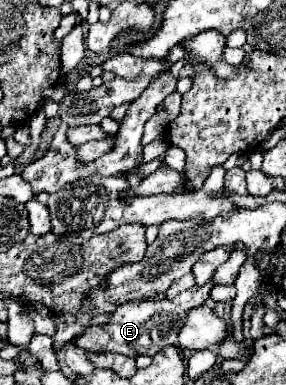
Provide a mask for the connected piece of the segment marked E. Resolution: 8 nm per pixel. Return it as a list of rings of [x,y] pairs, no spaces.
[[[208,281],[206,285],[198,287],[194,285],[192,289],[180,293],[176,299],[168,301],[132,301],[132,303],[124,303],[120,307],[114,309],[114,313],[110,313],[110,321],[106,325],[90,325],[82,335],[78,335],[72,343],[76,343],[76,347],[82,347],[90,353],[120,353],[126,357],[138,357],[138,355],[150,355],[154,357],[160,349],[168,347],[168,345],[176,345],[176,335],[180,325],[184,323],[186,311],[192,307],[200,307],[206,299],[208,293],[212,289],[212,281]]]

